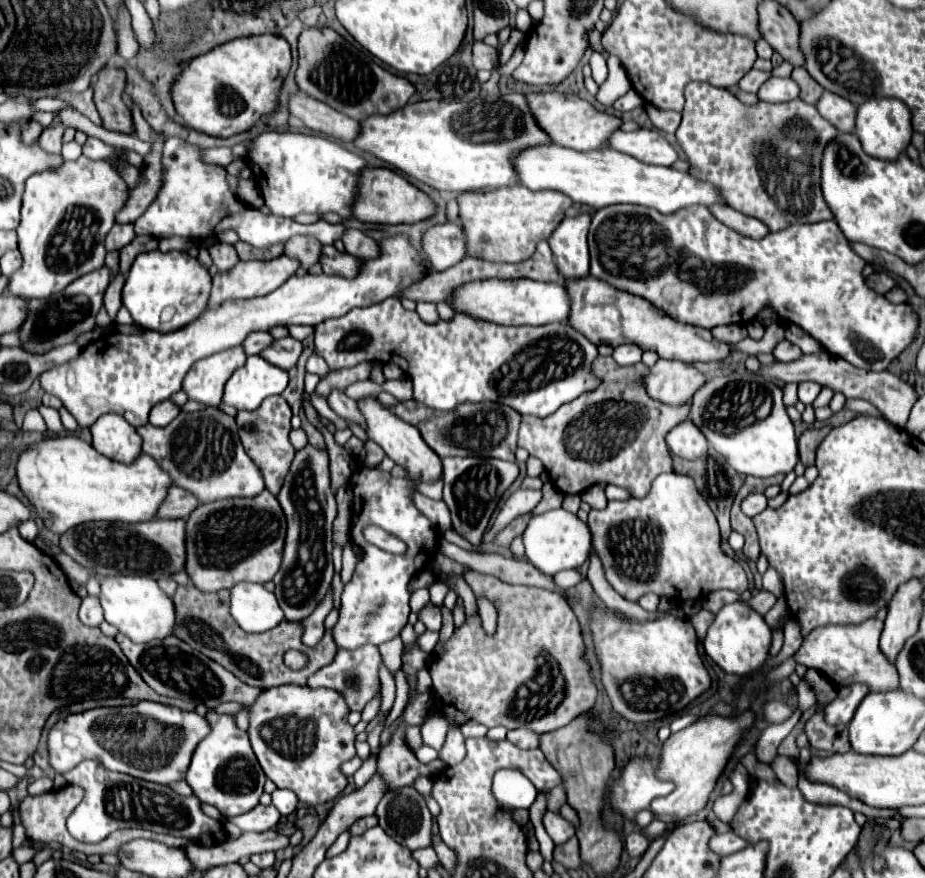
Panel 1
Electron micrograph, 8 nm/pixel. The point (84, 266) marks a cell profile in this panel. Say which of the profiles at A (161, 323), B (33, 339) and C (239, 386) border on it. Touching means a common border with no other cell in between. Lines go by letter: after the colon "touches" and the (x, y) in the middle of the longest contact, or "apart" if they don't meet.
A: apart
B: touches (67, 284)
C: apart

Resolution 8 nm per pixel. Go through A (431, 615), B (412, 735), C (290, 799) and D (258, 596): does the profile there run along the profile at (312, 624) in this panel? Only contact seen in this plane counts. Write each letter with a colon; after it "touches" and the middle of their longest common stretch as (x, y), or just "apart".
A: apart
B: apart
C: apart
D: apart

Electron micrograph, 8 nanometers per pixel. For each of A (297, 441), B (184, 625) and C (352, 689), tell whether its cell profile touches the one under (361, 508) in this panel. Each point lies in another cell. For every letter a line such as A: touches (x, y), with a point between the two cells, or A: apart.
A: apart
B: touches (333, 639)
C: touches (358, 647)

